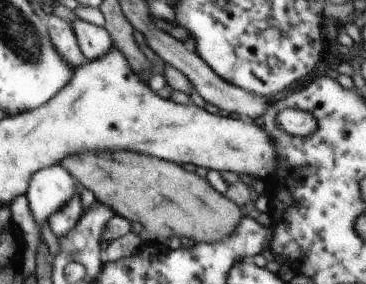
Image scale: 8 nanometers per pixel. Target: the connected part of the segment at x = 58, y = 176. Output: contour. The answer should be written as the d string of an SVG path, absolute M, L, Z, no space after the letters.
M58 163L41 168L29 178L25 196L35 222L47 222L50 215L73 198L72 174Z

